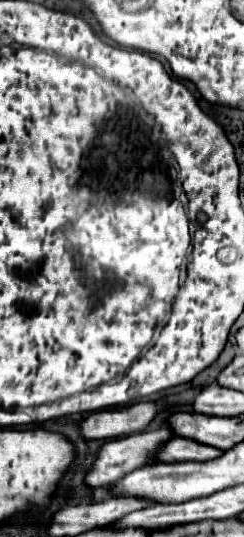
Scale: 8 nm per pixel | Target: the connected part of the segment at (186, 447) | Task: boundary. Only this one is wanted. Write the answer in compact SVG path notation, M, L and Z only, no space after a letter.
M176 436L166 446L162 446L158 450L158 460L160 462L184 462L184 460L206 462L206 460L218 458L220 454L222 454L220 448L210 448L210 446L200 444L196 440Z

